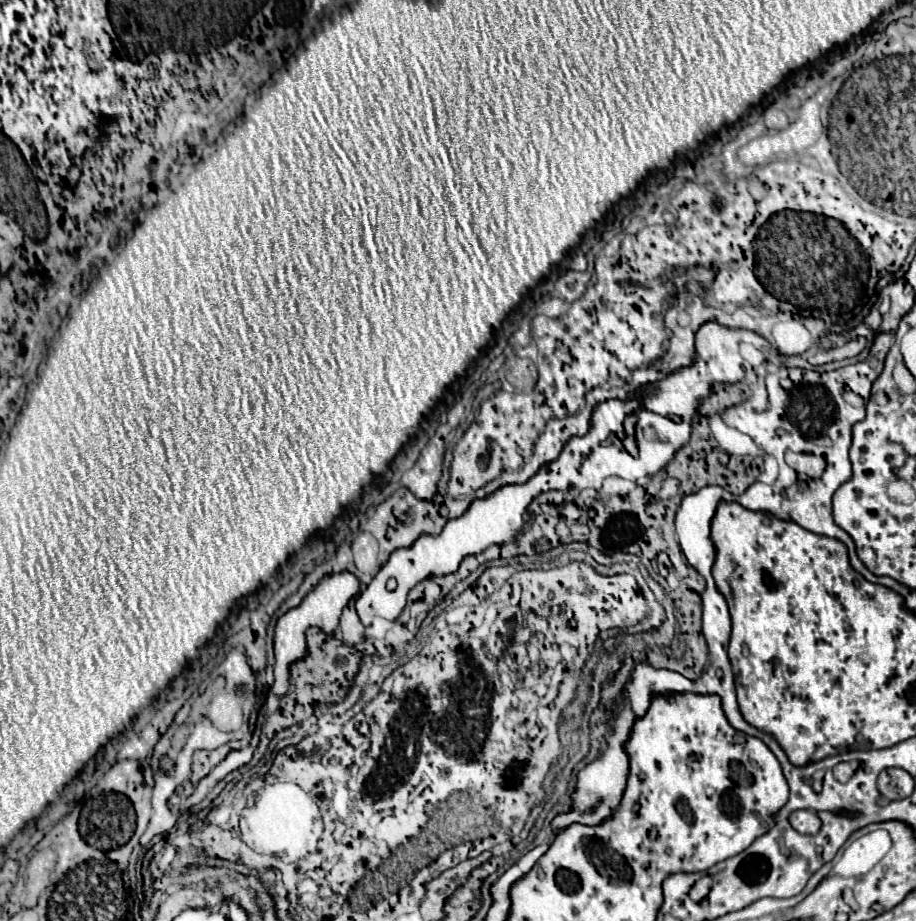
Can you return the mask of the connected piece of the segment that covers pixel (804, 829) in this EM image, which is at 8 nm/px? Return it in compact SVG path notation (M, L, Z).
M795 810L789 814L789 824L801 834L817 834L821 820L815 810Z

